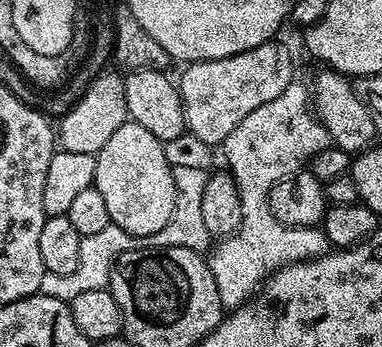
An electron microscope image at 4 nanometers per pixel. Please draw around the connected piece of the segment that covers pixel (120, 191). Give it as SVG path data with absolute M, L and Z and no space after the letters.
M126 121L112 137L108 144L100 148L96 155L96 176L94 185L104 199L108 208L111 223L124 232L128 232L135 240L153 239L156 232L172 220L172 212L176 204L176 184L172 162L166 159L167 147L148 128L140 128L140 124Z

